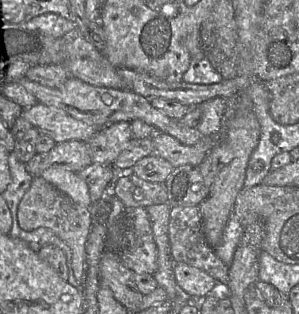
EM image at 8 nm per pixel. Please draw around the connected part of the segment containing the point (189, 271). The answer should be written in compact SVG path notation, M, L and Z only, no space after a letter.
M183 262L174 264L178 286L192 297L204 297L218 291L218 283L206 272Z

